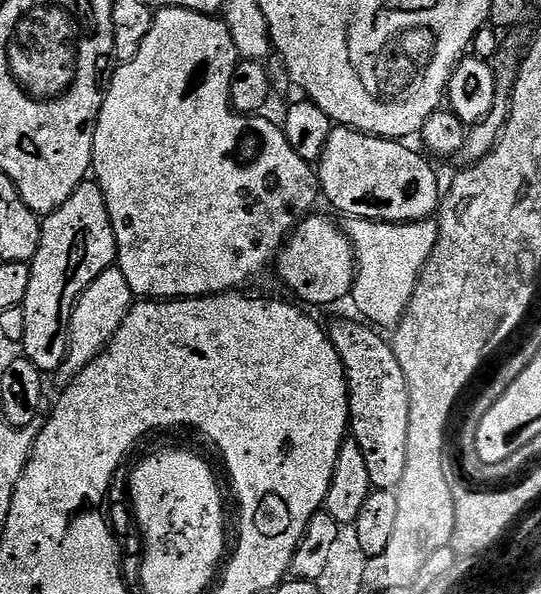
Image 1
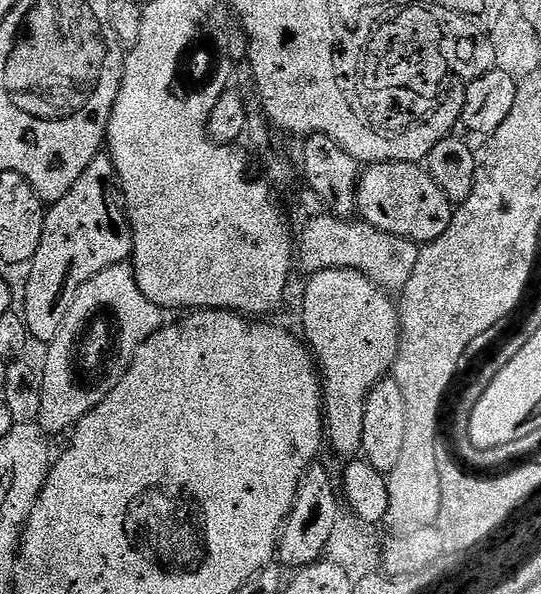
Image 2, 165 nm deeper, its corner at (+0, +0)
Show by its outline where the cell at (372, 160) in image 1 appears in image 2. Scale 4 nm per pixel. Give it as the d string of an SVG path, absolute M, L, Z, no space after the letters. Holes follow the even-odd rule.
M414 163L378 164L367 167L357 185L357 207L361 219L384 233L404 237L417 244L436 241L452 221L454 206L434 182L427 169Z

